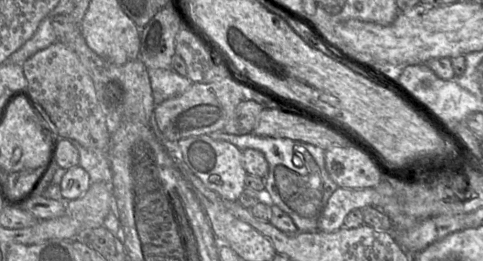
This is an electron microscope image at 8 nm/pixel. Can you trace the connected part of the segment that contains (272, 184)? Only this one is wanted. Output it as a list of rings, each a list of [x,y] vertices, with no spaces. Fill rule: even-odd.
[[[219,131],[209,136],[231,143],[240,150],[255,149],[261,151],[269,165],[268,175],[264,179],[265,199],[284,211],[293,220],[298,232],[310,233],[318,231],[318,222],[323,210],[332,194],[338,188],[326,170],[325,150],[288,138],[260,137],[252,133],[232,135]]]

